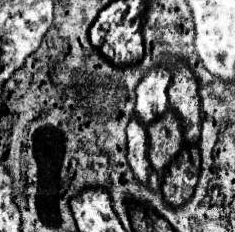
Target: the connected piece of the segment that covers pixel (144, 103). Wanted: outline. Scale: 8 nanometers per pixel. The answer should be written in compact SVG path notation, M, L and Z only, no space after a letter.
M156 68L146 72L140 84L136 86L138 98L134 114L138 116L138 120L142 120L144 126L150 126L154 120L158 120L158 116L162 116L162 112L166 112L168 84L170 84L170 72L164 68Z

